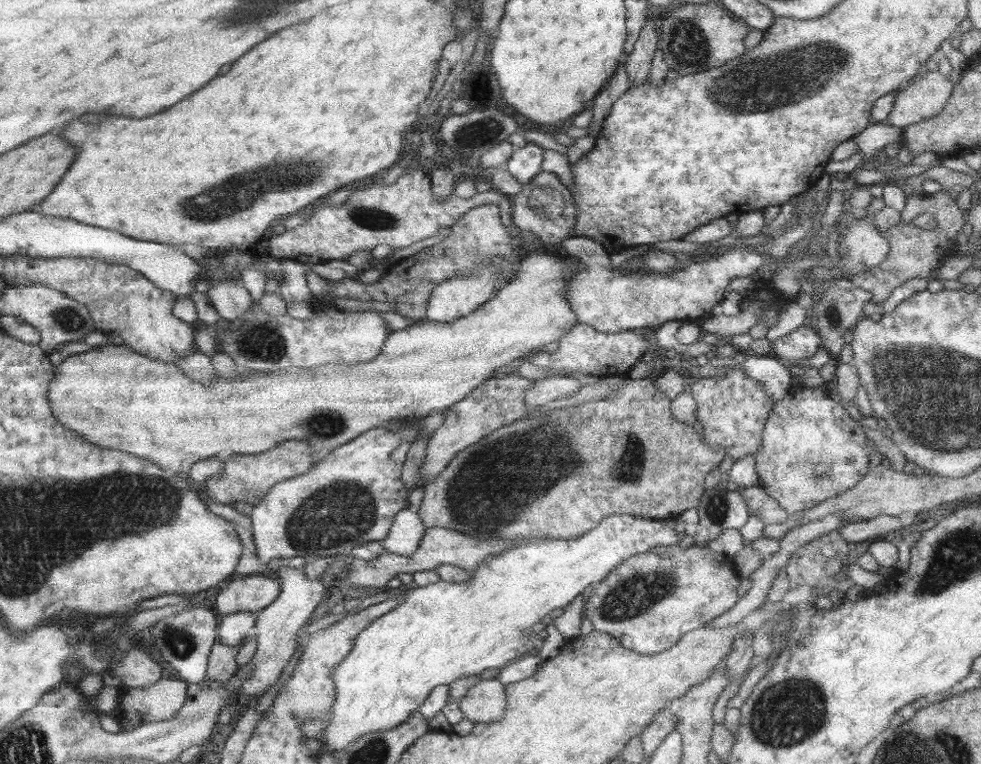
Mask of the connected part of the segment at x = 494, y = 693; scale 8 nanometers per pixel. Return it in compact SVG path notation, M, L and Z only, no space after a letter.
M497 679L481 680L458 701L460 711L472 723L492 723L503 720L507 697L505 686Z

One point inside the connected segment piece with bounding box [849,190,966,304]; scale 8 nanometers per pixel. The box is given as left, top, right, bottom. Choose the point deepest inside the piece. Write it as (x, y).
(914, 253)

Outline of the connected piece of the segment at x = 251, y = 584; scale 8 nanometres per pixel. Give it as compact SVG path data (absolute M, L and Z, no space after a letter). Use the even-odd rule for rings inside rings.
M266 574L235 576L216 596L220 616L240 611L261 611L280 594L280 583Z

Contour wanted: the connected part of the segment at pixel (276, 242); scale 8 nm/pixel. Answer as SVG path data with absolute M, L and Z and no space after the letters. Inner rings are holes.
M419 168L401 175L395 183L372 185L353 191L343 204L313 210L310 216L306 216L306 222L297 228L282 235L270 232L272 236L266 236L269 241L269 256L294 259L304 265L345 260L354 252L372 250L378 244L386 244L390 249L406 248L435 236L440 228L452 227L468 210L486 204L499 206L501 220L508 226L508 230L513 234L519 232L511 222L511 197L490 190L475 194L470 199L462 199L452 194L452 200L438 200L431 188L430 176Z

